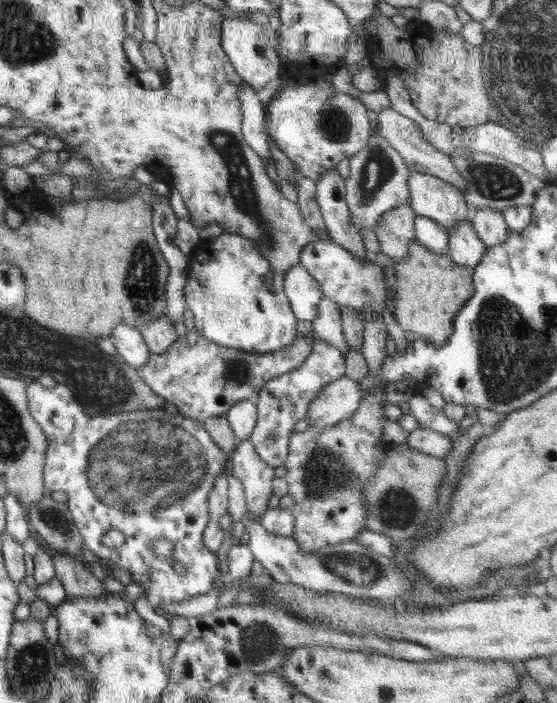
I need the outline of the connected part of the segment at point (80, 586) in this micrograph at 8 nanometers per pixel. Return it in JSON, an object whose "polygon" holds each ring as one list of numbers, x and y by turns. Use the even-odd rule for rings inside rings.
{"polygon":[[72,555,53,556,55,577,63,584,68,595,75,597,107,597,116,593,105,590,103,582,95,577,87,564]]}

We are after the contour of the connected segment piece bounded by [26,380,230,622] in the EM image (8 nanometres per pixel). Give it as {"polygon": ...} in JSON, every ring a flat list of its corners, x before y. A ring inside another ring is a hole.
{"polygon":[[29,380,27,383,27,405,29,411,34,417,34,420,41,426,44,434,47,438,47,447,45,452,45,461,43,466,43,484,50,488,50,490,62,490,68,495,67,508,71,517,74,519,75,525,79,530,79,533,84,539,85,545,99,558,108,560,109,563,116,564,124,570,128,570,132,575,133,581,139,584,143,589,143,595,136,599,133,603,135,605,135,611,146,620,146,622,154,622,152,616,154,616,155,609,162,603,177,603,186,600,190,597,195,597,200,594,209,593,214,588,214,580,218,578,218,565,217,556,215,552,208,550,203,543,203,536,205,528,210,521,208,497,210,491,213,490,213,486,217,476,225,470,230,453,223,451,212,440,209,432,198,421,192,420,184,415,166,413,163,408,159,410,144,409,130,412,122,412,89,416,84,412,81,407,81,403,74,397,74,393,69,389,69,386,57,383,54,387,44,387,36,380],[110,530,117,530,121,532,124,537,124,544,118,548,108,548,102,544,102,538,110,532],[155,540,169,540,173,544,172,552,165,557,159,557,153,549],[175,562,181,562,186,567,186,573,179,575,174,571]]}

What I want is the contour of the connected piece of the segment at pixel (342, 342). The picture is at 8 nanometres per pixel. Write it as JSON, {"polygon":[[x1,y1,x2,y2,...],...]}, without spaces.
{"polygon":[[323,296,318,304,318,316,312,322,313,338,337,346,346,355,350,349,342,332,341,312,334,300]]}

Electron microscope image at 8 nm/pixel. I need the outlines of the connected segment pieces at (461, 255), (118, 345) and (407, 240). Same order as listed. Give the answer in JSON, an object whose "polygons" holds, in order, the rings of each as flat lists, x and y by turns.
{"polygons":[[[459,220,449,232,449,258,460,266,475,268,482,260,487,246,476,235,471,222]],[[131,324,118,325,118,328,114,328,111,339,117,354,129,366,137,370,148,362,152,352,145,343,141,332]],[[409,203,386,211,372,229,380,242,380,252,398,262,408,256,410,244,416,241,415,216]]]}

